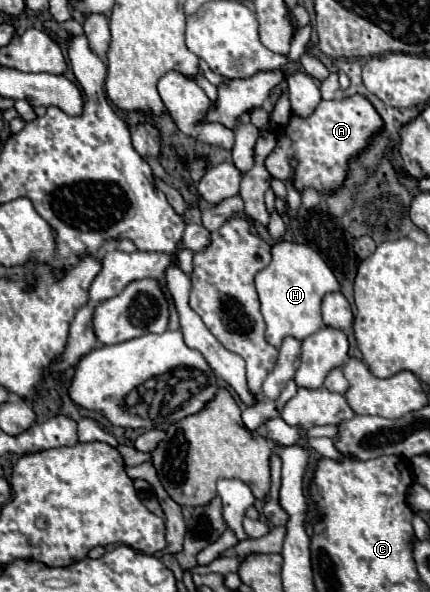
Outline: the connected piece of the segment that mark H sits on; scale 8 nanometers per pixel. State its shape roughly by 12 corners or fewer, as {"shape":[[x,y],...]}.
{"shape":[[280,241],[256,275],[266,341],[324,327],[322,297],[340,291],[314,249]]}

